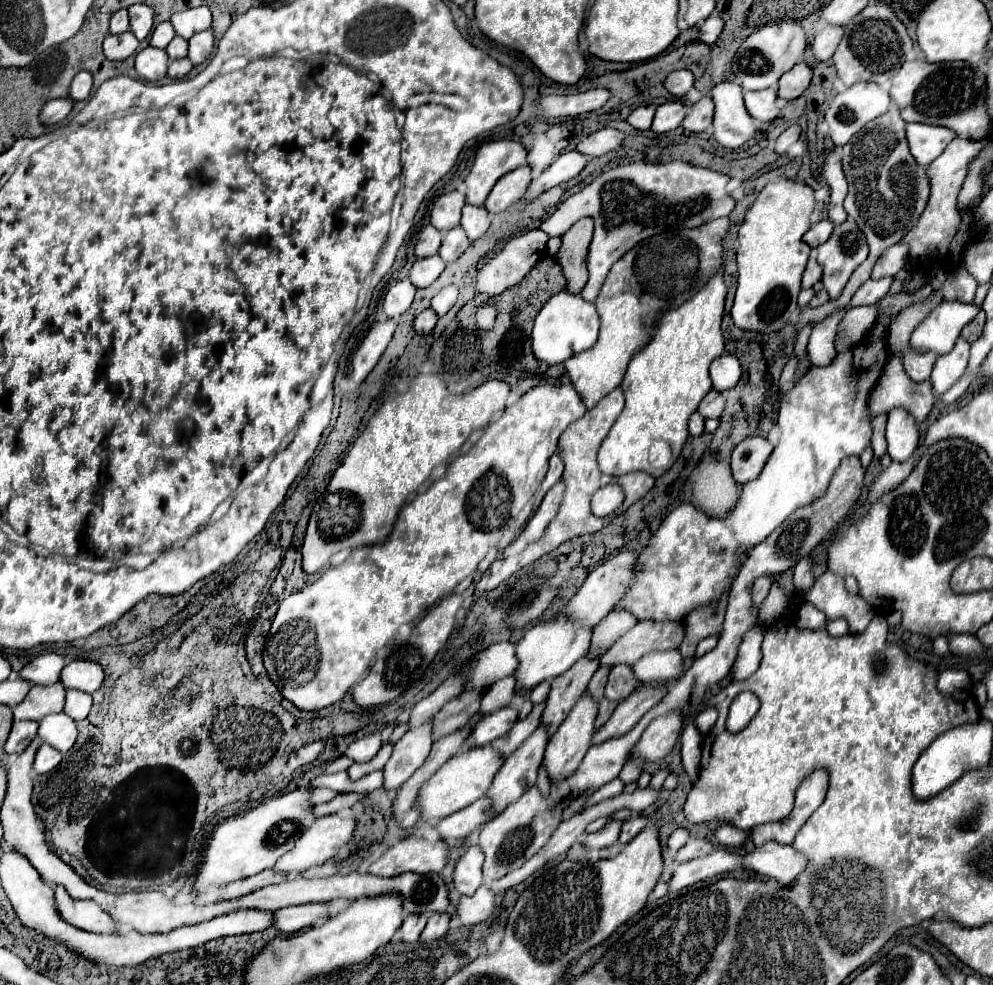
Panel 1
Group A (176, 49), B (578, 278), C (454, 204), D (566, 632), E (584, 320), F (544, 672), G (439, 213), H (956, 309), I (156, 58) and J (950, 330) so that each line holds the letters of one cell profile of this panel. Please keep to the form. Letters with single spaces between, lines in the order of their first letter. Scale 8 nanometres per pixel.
A
B
C G
D F
E
H J
I

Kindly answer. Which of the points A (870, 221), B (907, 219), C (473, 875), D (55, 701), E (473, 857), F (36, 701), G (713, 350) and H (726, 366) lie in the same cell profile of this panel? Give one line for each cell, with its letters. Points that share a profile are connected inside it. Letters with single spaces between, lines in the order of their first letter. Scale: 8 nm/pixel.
A B
C E
D F
G
H

